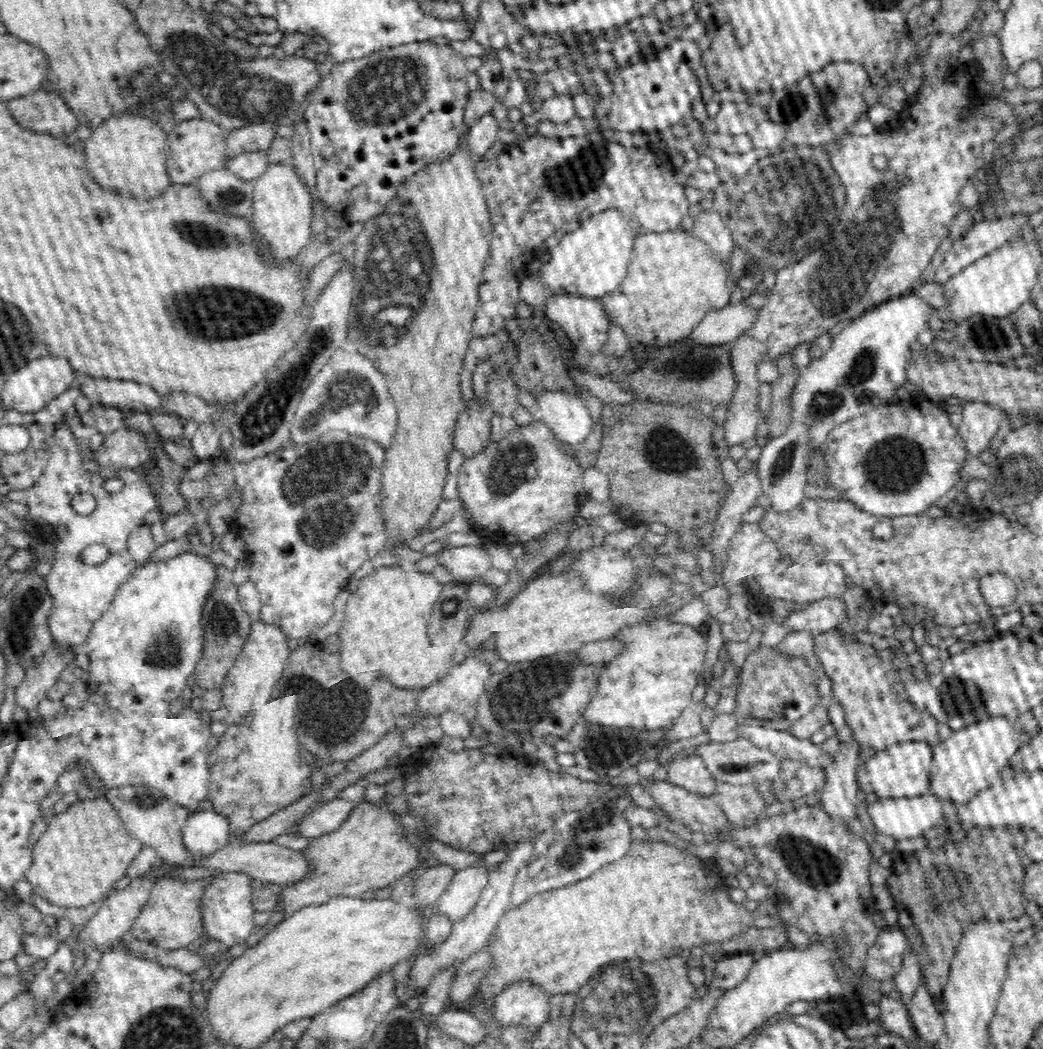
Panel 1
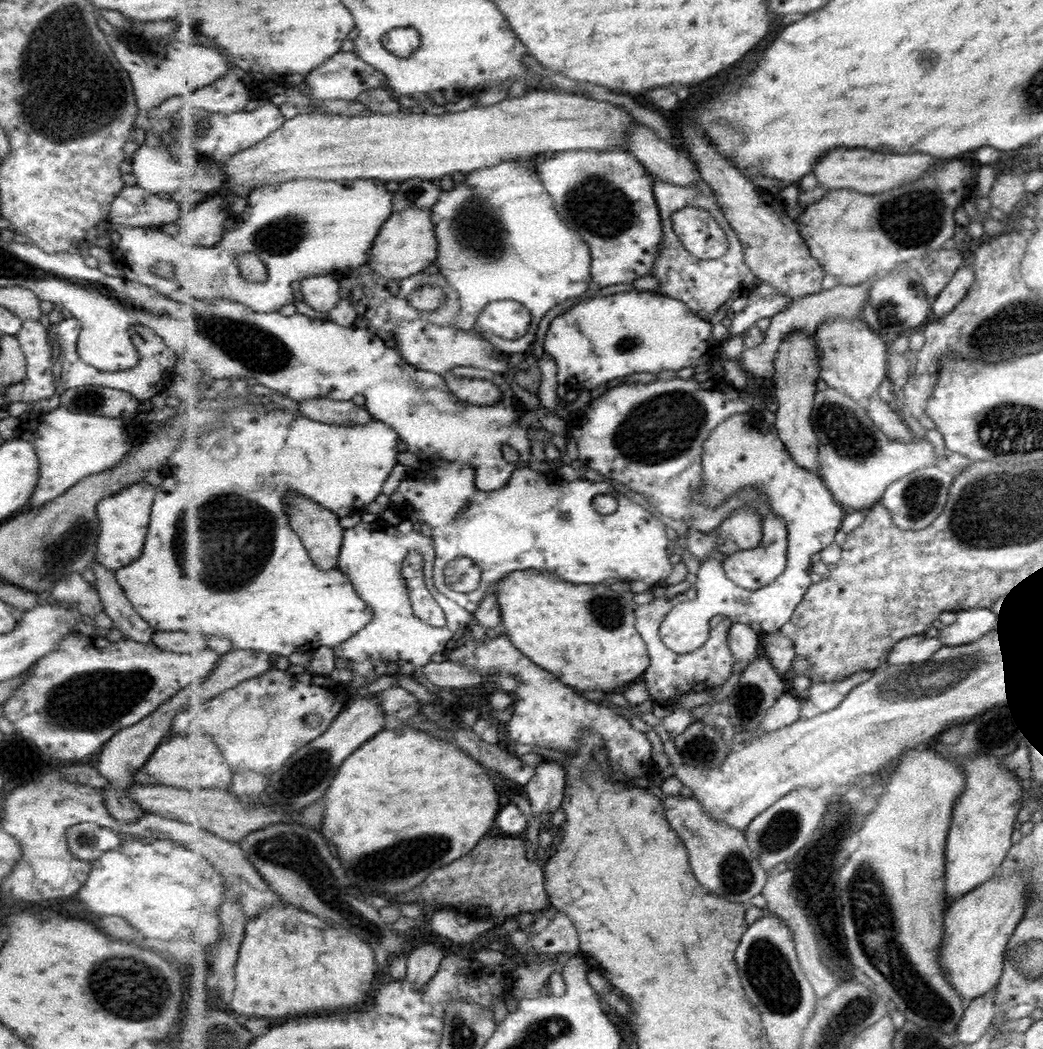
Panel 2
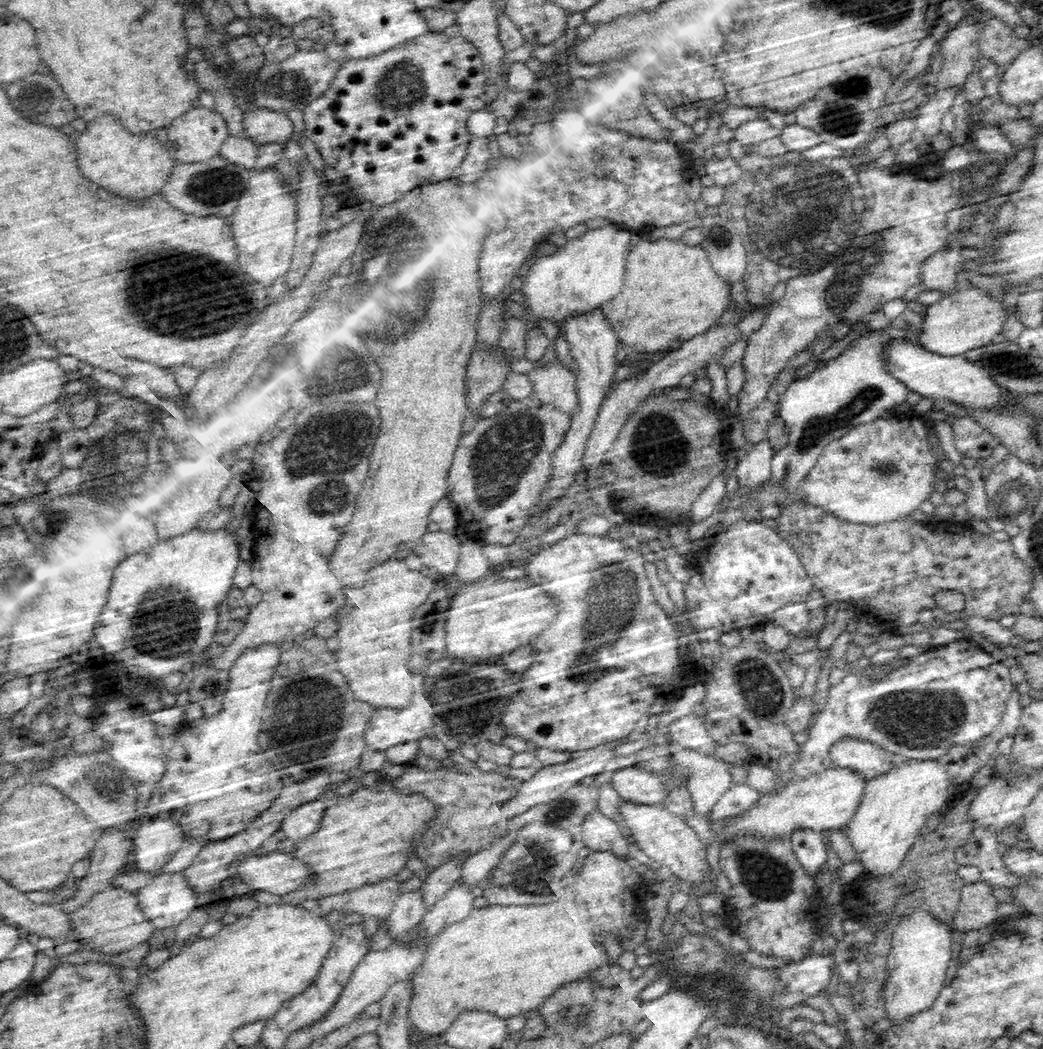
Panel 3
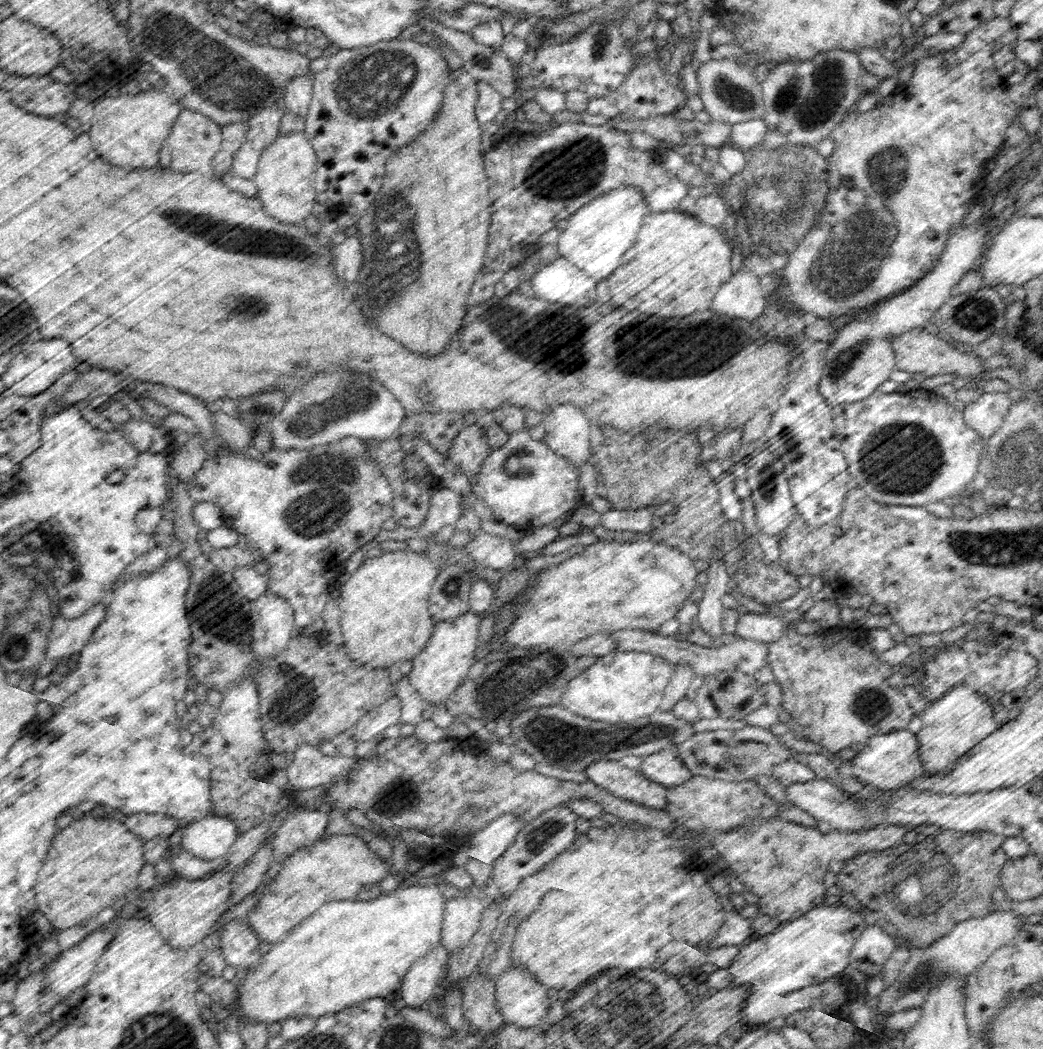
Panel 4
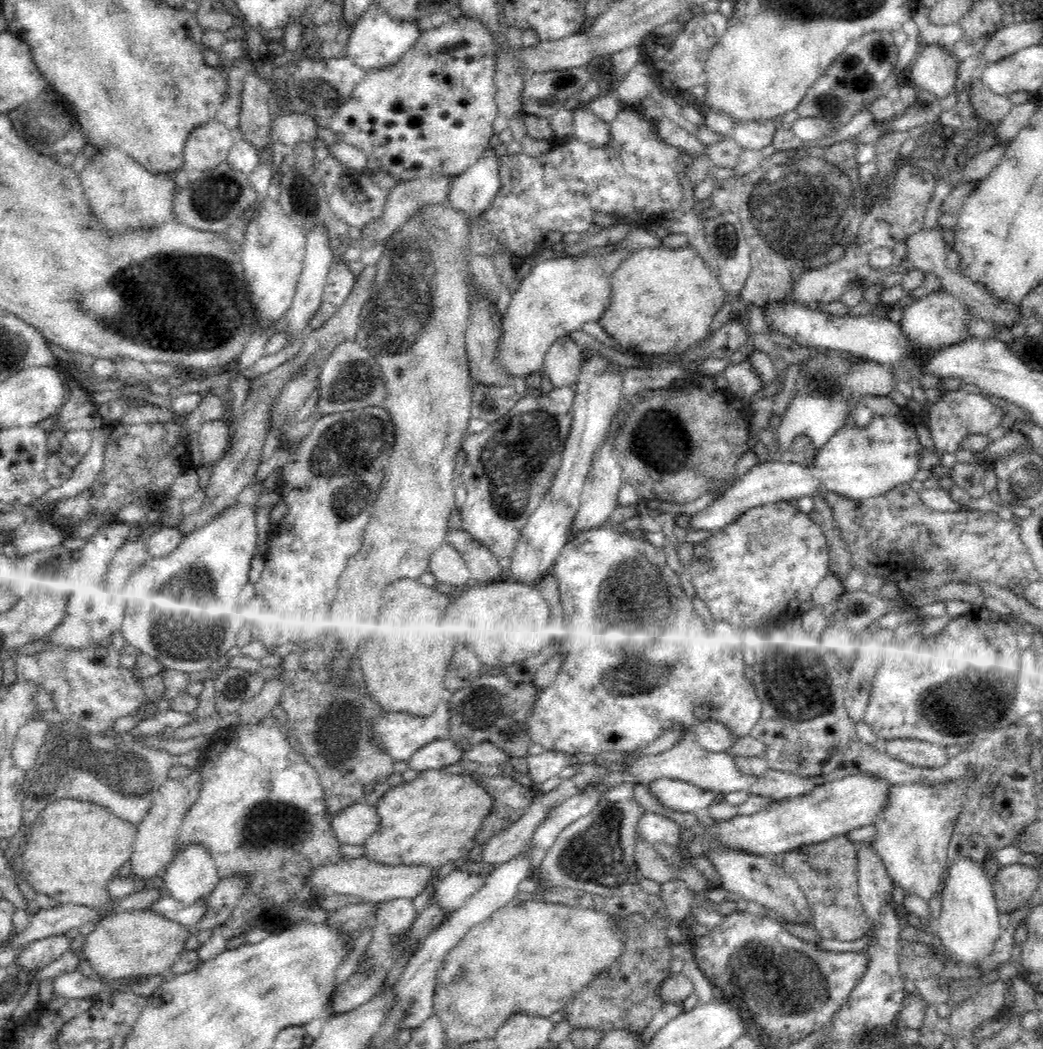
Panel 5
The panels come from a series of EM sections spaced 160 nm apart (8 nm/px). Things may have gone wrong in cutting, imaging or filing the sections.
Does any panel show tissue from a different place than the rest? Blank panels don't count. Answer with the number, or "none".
2

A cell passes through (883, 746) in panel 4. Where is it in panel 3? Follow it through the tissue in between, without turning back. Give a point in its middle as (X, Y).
(828, 800)

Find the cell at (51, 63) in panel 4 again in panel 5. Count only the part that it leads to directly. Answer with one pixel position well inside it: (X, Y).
(5, 75)

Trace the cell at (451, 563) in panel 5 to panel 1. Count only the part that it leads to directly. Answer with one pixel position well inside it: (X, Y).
(467, 563)

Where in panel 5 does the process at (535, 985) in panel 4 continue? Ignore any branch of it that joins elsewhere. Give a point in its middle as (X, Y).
(524, 1033)

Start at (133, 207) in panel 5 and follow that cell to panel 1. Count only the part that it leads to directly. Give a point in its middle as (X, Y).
(128, 152)

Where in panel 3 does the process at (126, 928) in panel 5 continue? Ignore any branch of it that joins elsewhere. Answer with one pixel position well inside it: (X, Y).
(111, 922)

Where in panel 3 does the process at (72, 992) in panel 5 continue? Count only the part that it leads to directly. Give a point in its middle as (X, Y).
(2, 977)

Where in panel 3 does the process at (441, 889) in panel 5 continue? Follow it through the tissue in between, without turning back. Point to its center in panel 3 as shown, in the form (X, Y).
(408, 911)

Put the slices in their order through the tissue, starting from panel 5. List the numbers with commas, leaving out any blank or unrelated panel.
5, 3, 1, 4

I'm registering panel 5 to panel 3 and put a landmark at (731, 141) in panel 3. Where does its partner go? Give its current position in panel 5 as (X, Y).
(725, 134)

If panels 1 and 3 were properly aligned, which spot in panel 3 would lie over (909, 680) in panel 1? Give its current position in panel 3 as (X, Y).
(862, 696)

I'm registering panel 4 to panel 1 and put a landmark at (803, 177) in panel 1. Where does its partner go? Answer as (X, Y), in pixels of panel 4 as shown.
(803, 168)

